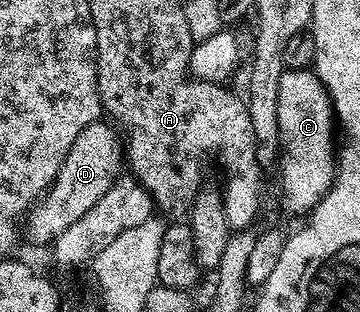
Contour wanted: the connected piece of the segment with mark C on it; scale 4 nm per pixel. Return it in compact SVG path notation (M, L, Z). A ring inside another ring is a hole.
M311 69L282 70L277 97L277 129L279 168L281 167L281 203L289 211L308 213L321 202L335 178L335 147L333 151L335 116L333 102L319 77Z

